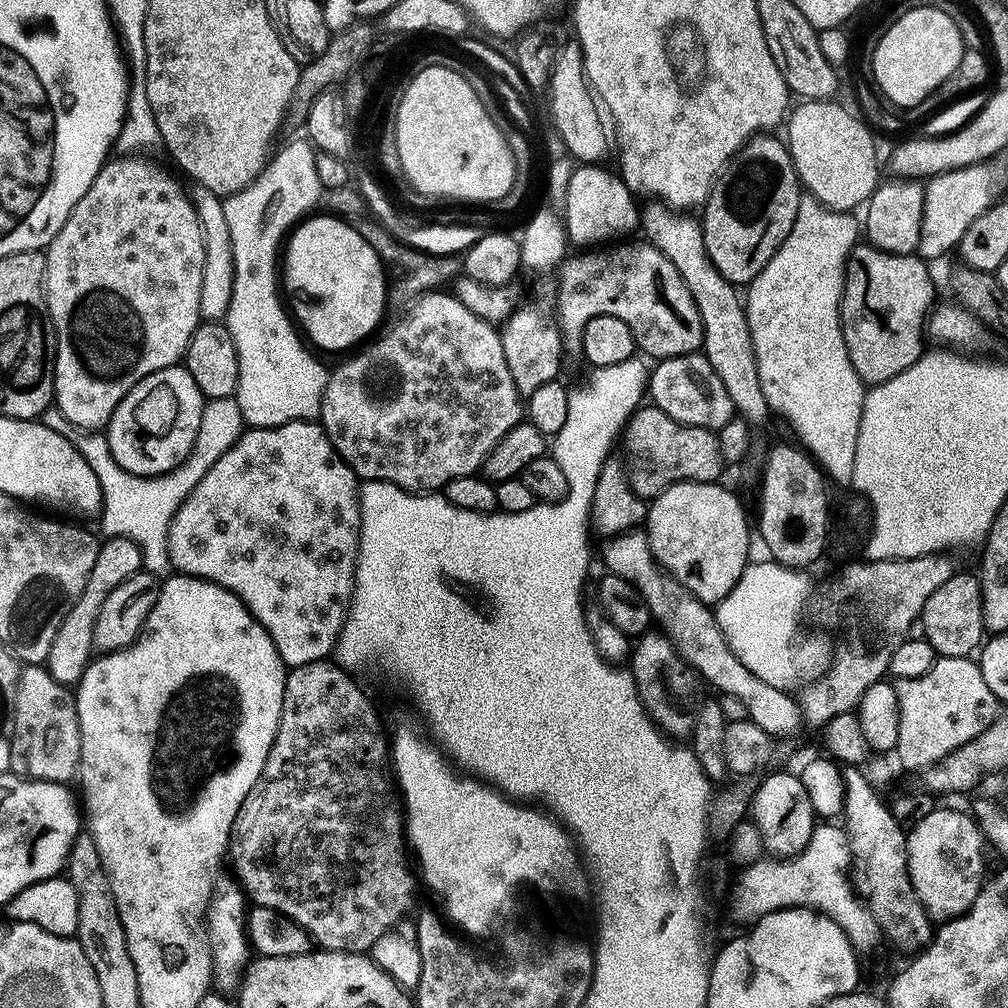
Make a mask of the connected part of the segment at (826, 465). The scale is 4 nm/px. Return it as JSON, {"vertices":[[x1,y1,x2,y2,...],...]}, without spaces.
{"vertices":[[810,194,801,195,798,202,798,214,794,214,794,226,790,226,790,234,778,246,774,258,762,271,752,280,746,288,746,311,748,313,748,325,752,331,752,345,756,355,756,365,758,366,758,378,762,382,762,394,766,394,766,402,773,413,781,412,786,419,792,423,794,431,800,435,799,443,814,457,817,465,829,477,836,480,851,481,854,474,854,454,858,446,858,430,860,429,860,419,864,409,864,397,866,395,866,385,860,379,860,375,854,370,854,366,848,357,846,342,844,341,844,329,840,319,840,299,844,293,844,265,848,262,848,257,852,255,852,249,857,247,862,236,862,220,859,215,852,212,836,212,833,208,827,208,818,198]]}

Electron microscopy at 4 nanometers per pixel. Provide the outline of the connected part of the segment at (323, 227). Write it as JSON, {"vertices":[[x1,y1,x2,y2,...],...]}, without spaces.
{"vertices":[[313,215,292,229,286,240,288,257,285,260,283,257,282,260,282,284,294,313,295,323,302,329,303,335,328,352,340,352,343,348,355,349,381,327,384,303,387,302,388,296,390,297,390,284,378,254,370,246,370,242,362,238,359,227,351,228,347,219,327,215]]}

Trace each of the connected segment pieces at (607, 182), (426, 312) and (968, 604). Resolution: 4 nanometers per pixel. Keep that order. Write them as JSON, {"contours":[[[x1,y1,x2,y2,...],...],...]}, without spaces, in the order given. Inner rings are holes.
{"contours":[[[584,162,573,167,572,177,562,205,566,235,573,245,604,246,607,240,624,238,627,232,637,231,642,216,636,212,637,201,615,171,607,172,599,163],[633,200,633,201,632,201],[564,211,564,212,563,212],[615,236,620,236,616,237]],[[428,290,423,294,425,296,421,295,415,301,417,304,409,310,408,316,402,317,393,328,386,329,387,327,385,327,379,335,369,339,359,350,353,351,349,355,353,355,349,360,342,361,336,369,328,372,328,385,324,387,324,397,320,403,318,420,324,425,324,433,330,438,336,452,344,457,344,461,356,471,357,477,361,481,381,480,387,484,398,486,405,492,436,494,454,478,471,476,483,469,490,450,494,450,494,446,498,446,498,442,502,442,502,438,506,438,506,434,512,427,521,423,522,397,516,391,510,366,506,366,506,354,502,350,500,332,478,314,466,310,466,306,462,306,462,302,455,294,448,293,447,296,444,290]],[[957,571,949,580,942,582,942,586,938,586,938,590,934,590,930,598,926,598,918,628,924,631,921,632,923,639,930,642,937,657,971,657,981,647,986,636,979,575,967,576,966,573]]]}

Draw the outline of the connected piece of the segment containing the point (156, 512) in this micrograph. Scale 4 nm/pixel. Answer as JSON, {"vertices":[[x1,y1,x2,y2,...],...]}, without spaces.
{"vertices":[[233,397,208,400,202,410,202,426,198,428,198,438,191,454,177,468,165,472,163,476,139,476,118,466,103,431,76,428,74,422,70,422,70,418,66,418,66,414,62,414,55,406,44,412,42,422,47,428,54,430,54,434,62,434,62,438,71,442,78,454,86,458,86,466,94,470,94,478,98,478,104,498,102,515,99,517,100,524,104,527,103,535,135,541,144,559,143,571,152,573,157,578,167,577,172,568,168,534,176,512,184,505,184,499,194,490,194,486,202,482,214,462,218,462,218,458,222,458,222,454,226,454,226,450,236,444,237,438,246,428,240,404]]}

